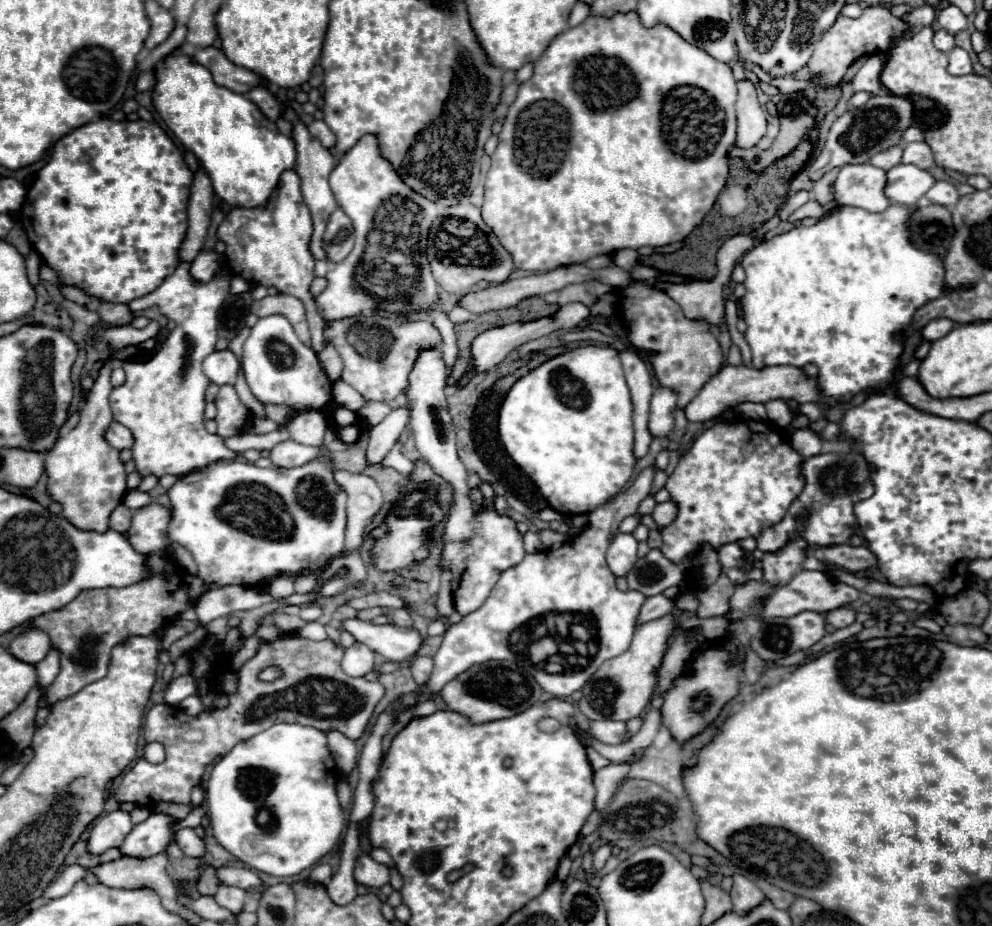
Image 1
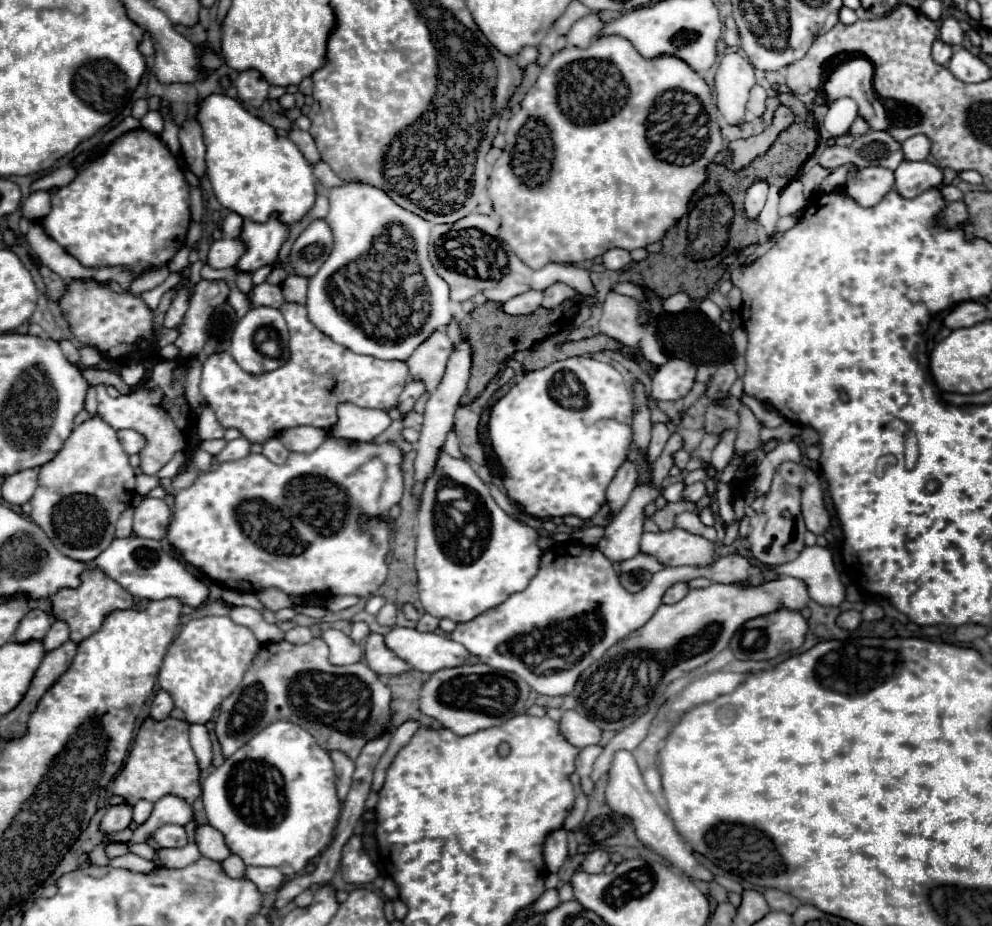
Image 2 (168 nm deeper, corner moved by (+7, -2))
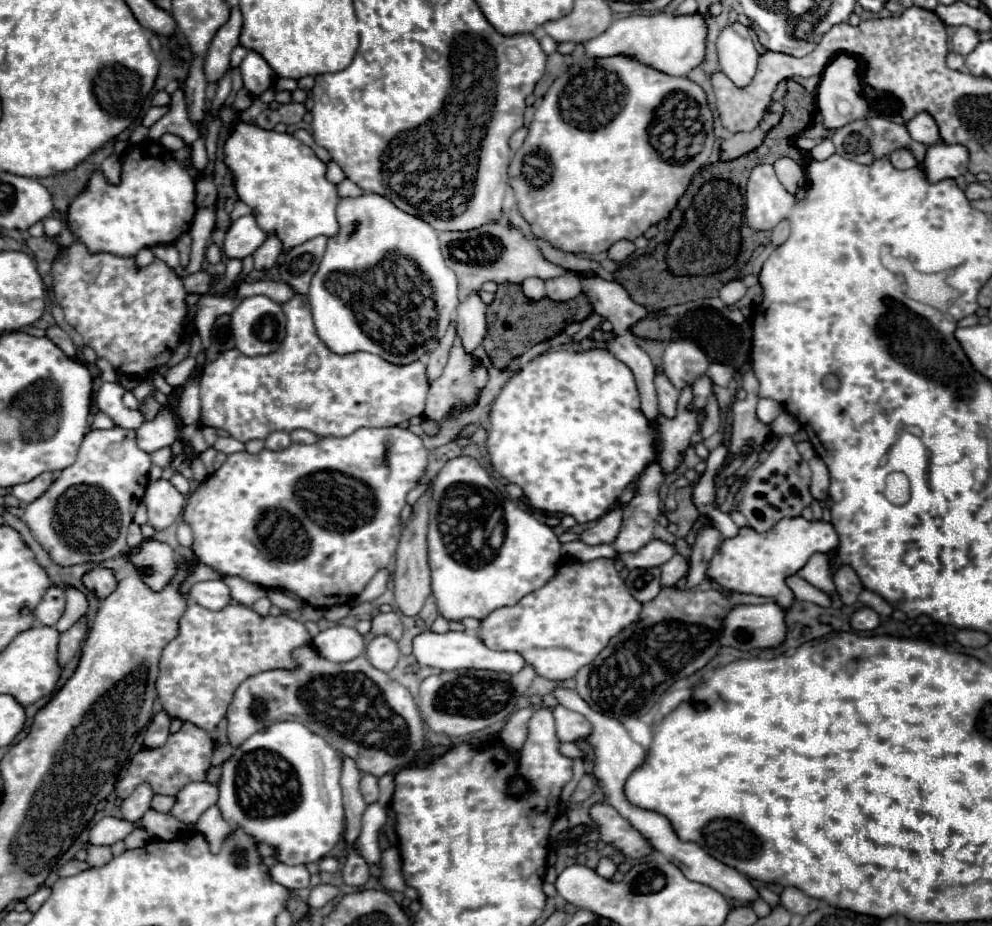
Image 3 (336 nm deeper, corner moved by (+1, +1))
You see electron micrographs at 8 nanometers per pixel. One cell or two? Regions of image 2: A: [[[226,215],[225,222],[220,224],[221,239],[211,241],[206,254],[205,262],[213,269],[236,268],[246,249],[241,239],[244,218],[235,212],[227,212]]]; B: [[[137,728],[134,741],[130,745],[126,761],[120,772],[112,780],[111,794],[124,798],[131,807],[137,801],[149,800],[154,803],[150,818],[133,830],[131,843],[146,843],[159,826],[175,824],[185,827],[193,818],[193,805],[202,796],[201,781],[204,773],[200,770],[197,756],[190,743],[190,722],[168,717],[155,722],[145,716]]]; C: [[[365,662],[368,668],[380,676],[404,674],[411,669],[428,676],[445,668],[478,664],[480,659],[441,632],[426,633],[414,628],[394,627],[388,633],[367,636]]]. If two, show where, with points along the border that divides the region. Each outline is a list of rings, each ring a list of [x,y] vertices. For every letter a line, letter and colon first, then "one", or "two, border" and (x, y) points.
A: one
B: two, border (154, 803), (163, 795), (170, 793), (182, 797), (191, 804)
C: two, border (384, 634), (385, 644), (412, 668)

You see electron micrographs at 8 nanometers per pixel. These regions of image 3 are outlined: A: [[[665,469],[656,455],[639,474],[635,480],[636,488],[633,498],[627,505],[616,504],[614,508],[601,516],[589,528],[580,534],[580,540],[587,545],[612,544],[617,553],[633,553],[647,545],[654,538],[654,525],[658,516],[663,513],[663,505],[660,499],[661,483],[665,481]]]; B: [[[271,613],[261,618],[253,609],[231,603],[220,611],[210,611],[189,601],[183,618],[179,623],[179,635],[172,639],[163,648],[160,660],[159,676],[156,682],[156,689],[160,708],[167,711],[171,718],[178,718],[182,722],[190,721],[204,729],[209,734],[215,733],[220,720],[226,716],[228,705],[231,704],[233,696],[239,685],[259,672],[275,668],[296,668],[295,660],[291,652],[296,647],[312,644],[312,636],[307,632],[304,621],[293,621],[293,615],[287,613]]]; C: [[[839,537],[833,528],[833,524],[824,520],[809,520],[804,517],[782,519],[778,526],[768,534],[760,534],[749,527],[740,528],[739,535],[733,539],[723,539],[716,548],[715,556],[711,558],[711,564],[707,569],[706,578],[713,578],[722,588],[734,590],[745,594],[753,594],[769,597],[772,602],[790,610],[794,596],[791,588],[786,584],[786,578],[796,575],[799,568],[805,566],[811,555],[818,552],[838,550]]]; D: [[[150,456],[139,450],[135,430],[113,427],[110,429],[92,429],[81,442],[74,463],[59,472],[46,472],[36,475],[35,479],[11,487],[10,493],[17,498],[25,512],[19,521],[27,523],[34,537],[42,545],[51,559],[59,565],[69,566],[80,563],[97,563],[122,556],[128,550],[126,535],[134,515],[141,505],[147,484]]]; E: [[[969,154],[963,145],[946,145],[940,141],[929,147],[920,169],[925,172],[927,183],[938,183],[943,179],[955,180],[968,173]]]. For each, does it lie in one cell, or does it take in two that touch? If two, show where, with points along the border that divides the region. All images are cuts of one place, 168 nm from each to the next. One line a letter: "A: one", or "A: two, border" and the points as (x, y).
A: two, border (624, 506), (622, 508), (621, 524), (612, 543)
B: one
C: one
D: two, border (56, 472), (55, 478), (48, 487), (40, 495), (23, 506)
E: one

